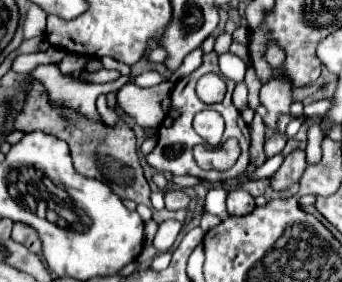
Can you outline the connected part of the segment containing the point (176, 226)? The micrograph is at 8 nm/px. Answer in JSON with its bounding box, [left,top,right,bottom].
[154,220,182,252]

